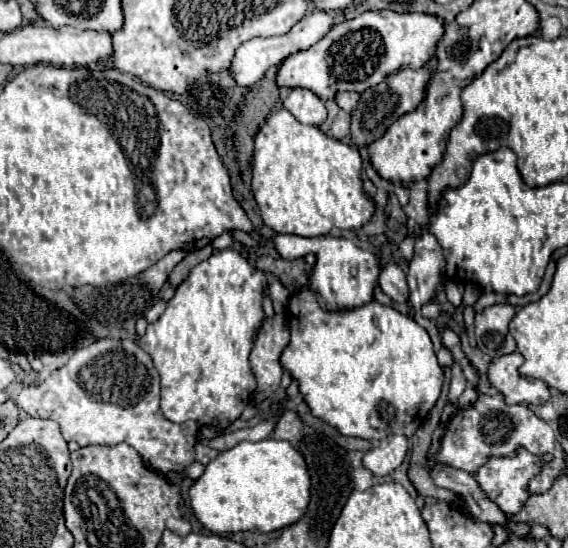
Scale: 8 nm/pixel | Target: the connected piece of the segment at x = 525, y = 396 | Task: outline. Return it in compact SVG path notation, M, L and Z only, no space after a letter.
M519 352L495 358L487 368L487 378L497 388L507 404L543 404L549 400L549 388L541 380L529 380L519 374L523 356Z

